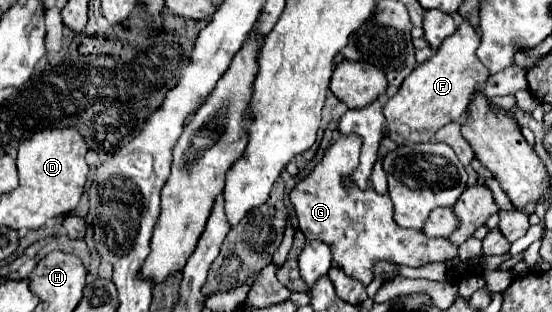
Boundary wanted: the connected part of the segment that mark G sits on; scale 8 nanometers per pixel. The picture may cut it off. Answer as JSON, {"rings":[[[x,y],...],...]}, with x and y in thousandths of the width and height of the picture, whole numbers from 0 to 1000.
{"rings":[[[611,436],[611,449],[589,481],[585,513],[527,609],[524,641],[531,654],[542,737],[553,750],[553,776],[589,776],[614,859],[629,885],[654,897],[661,917],[676,897],[679,833],[708,833],[734,853],[821,833],[832,788],[813,782],[813,763],[777,763],[763,737],[734,737],[719,724],[712,699],[712,647],[701,622],[683,622],[676,596],[661,609],[636,596],[625,603],[625,571],[636,564],[650,526],[650,481],[654,436]]]}

